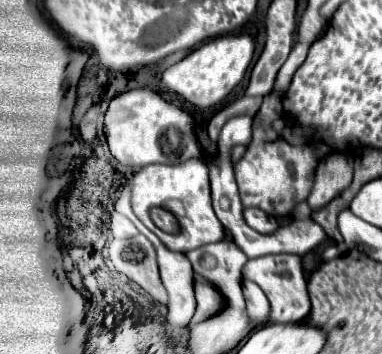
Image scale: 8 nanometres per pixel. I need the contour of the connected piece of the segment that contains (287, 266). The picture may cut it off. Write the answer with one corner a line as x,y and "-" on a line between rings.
262,255
246,263
244,279
252,279
254,283
258,283
270,301
270,315
266,321
268,325
284,321
304,321
304,317
310,313
308,289
304,277
298,277
298,271
302,271
298,255

